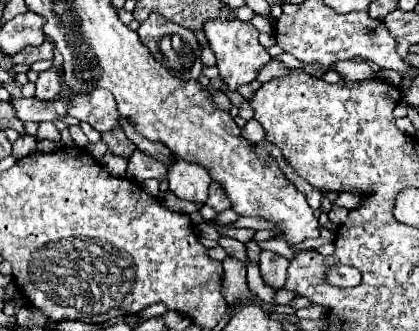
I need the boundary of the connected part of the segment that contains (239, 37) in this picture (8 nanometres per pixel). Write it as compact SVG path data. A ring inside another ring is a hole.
M218 18L208 20L204 24L204 34L210 40L210 48L216 54L218 70L230 90L236 90L242 84L248 84L256 78L258 68L270 62L270 54L258 42L258 30L250 22L242 22L238 18Z

